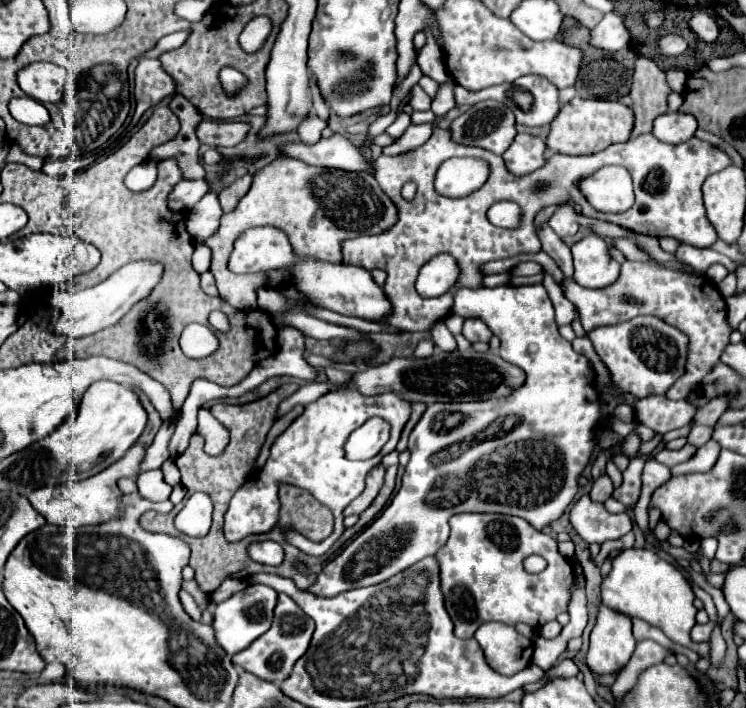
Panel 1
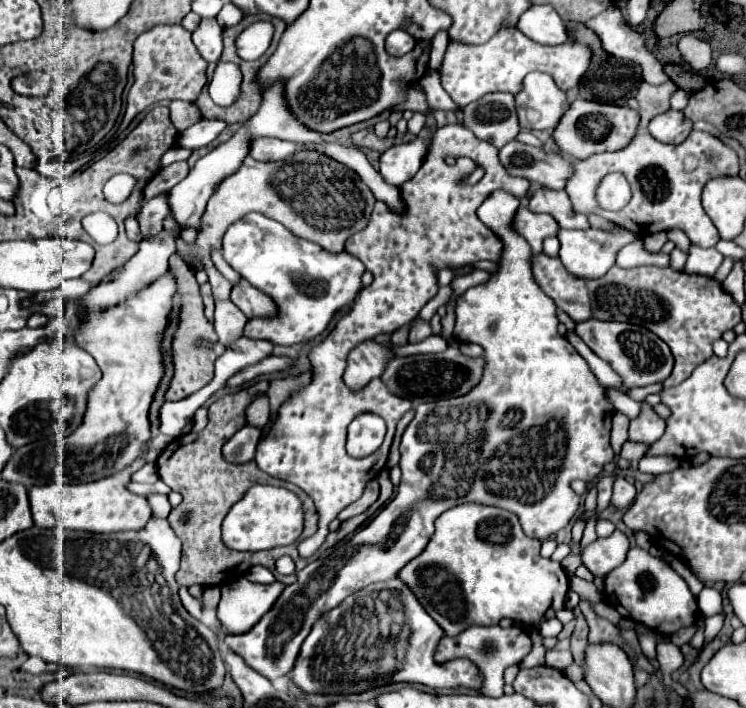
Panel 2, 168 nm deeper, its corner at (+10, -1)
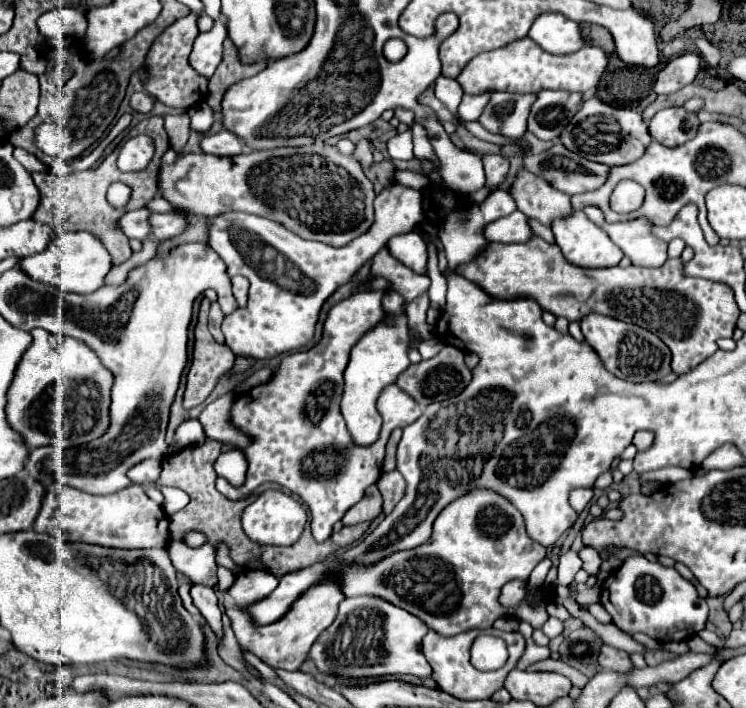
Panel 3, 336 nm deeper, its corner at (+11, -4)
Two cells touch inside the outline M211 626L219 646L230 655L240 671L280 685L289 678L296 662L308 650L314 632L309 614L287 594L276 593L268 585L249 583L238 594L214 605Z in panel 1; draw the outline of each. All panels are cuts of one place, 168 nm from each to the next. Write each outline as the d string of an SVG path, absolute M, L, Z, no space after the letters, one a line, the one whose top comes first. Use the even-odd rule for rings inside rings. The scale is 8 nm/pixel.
M250 582L249 586L238 592L238 594L234 594L224 602L214 605L211 626L215 631L218 645L222 646L225 653L231 657L245 650L252 642L255 642L256 639L270 629L278 595L279 593L276 593L276 590L268 585Z
M279 593L270 629L252 642L248 648L231 656L232 663L240 671L247 671L257 678L280 685L285 678L289 678L296 662L308 650L312 632L314 632L314 624L310 624L309 614L305 614L293 598Z

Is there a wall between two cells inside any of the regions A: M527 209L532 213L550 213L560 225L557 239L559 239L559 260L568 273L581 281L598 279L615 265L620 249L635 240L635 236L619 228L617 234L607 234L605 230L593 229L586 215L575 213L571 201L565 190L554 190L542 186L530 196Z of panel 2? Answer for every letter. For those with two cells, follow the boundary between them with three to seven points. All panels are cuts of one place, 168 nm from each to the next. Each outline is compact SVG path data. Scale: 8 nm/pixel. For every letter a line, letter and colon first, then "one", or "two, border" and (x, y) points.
A: two, border (592, 227), (588, 229), (560, 228)

